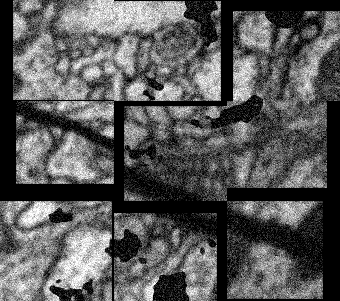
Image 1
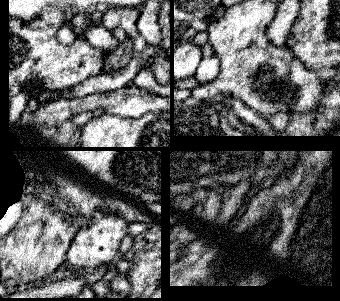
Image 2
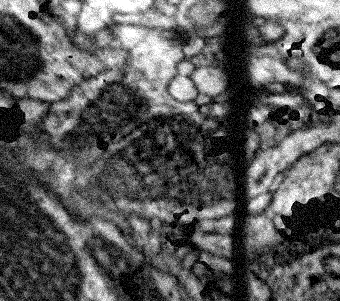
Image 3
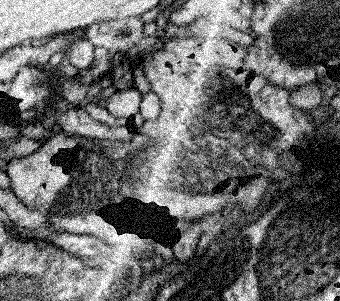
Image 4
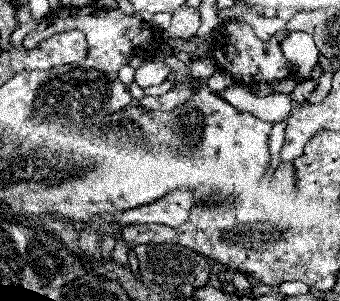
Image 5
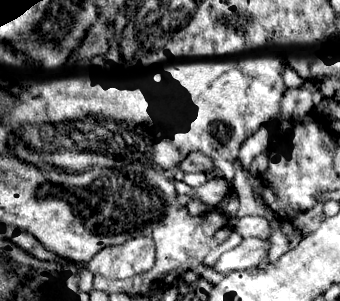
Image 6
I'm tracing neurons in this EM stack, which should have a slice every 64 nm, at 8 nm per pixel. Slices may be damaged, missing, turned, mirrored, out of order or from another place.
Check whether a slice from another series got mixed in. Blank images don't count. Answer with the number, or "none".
none

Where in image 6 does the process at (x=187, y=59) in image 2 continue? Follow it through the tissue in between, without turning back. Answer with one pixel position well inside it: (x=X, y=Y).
(x=211, y=193)

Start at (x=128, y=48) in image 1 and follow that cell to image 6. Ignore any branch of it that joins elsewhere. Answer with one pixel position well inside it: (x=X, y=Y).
(x=254, y=225)

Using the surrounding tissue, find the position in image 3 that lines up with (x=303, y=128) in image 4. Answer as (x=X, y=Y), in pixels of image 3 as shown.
(x=24, y=142)

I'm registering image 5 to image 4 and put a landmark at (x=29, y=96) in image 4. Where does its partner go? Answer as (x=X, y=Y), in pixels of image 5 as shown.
(x=241, y=54)

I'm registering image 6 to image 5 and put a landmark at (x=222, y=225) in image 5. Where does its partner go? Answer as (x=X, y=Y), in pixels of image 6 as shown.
(x=217, y=40)

